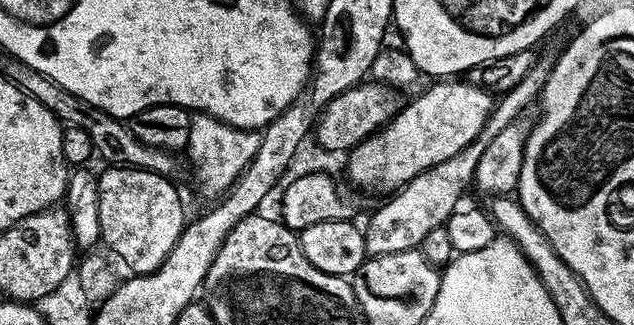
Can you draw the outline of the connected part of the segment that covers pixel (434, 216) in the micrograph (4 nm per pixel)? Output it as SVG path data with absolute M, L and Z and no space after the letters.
M537 58L530 73L526 73L526 77L522 77L522 81L518 81L518 85L514 85L514 89L503 92L499 96L500 99L495 100L492 112L488 114L486 125L478 133L478 137L474 137L474 141L470 141L470 145L466 145L466 149L454 153L454 157L450 157L430 169L418 173L418 177L411 179L405 187L400 188L391 197L385 198L388 200L369 217L368 227L363 228L364 244L369 256L417 250L422 237L426 237L433 229L442 227L448 222L450 216L461 206L460 194L467 187L473 186L476 166L478 161L482 161L482 153L486 153L486 145L490 145L490 141L494 141L494 137L498 137L498 133L502 133L502 129L506 129L506 125L521 118L525 114L524 110L531 103L533 106L539 100L548 80L548 74L552 71L552 65L551 58Z

